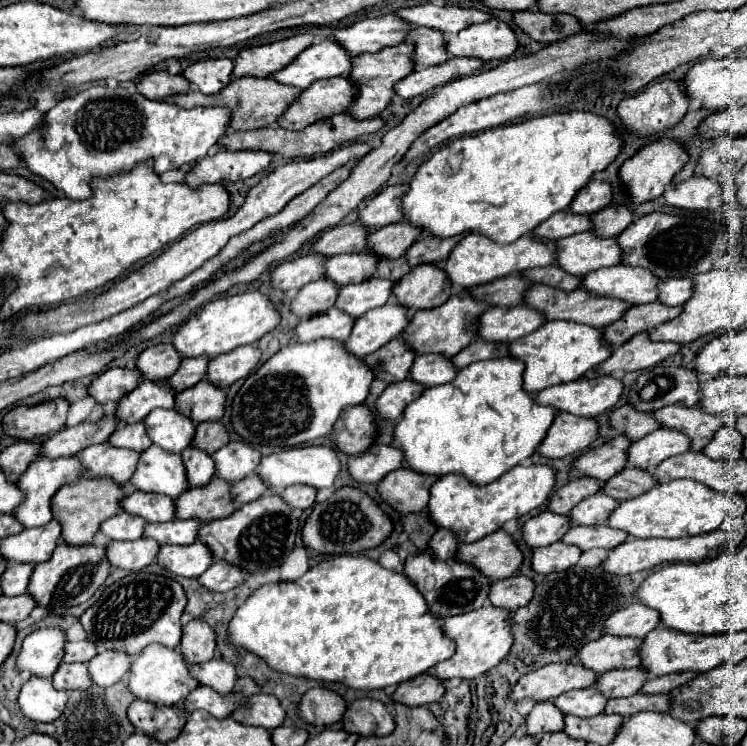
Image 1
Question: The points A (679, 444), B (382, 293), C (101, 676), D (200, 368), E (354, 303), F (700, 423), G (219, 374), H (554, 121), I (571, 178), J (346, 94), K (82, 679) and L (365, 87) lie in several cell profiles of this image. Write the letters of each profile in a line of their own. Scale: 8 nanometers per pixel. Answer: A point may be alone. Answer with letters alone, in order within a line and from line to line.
A
B E
C
D
F
G
H I
J
K
L

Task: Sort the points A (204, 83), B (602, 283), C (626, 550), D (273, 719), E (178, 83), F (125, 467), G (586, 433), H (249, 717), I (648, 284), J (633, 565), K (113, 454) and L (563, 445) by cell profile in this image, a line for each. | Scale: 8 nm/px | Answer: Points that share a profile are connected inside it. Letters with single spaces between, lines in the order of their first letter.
A
B I
C J
D H
E
F K
G L

